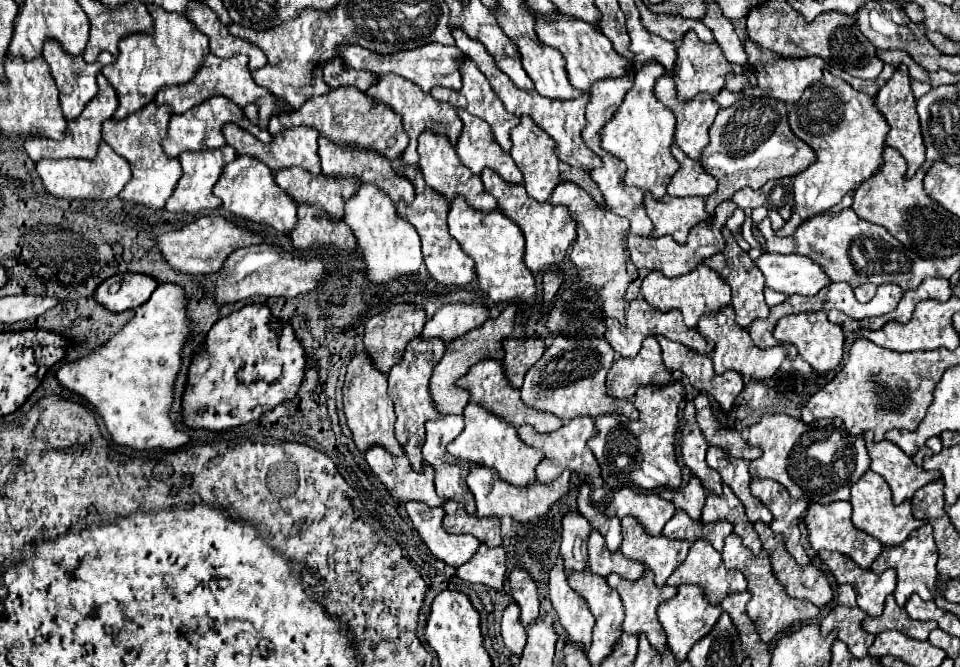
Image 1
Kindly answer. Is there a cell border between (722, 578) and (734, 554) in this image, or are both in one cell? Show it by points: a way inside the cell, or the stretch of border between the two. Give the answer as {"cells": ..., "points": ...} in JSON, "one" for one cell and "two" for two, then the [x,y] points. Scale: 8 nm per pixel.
{"cells":"two","points":[[721,553],[725,568],[728,568],[729,570],[740,570],[743,573],[743,576],[745,576],[748,582],[747,591]]}

